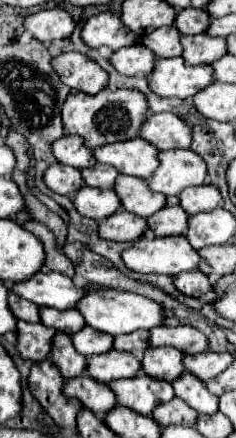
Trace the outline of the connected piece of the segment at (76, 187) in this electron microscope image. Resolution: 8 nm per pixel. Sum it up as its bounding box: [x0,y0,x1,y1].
[44,163,82,197]

